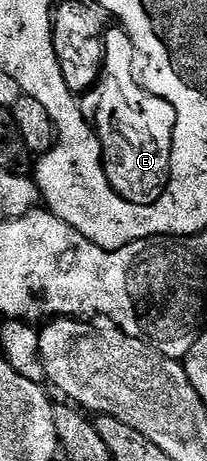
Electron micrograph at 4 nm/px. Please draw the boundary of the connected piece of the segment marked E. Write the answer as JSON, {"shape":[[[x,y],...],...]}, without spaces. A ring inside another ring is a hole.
{"shape":[[[116,22],[107,27],[104,36],[104,69],[100,71],[100,81],[83,95],[82,105],[84,115],[91,121],[93,130],[96,131],[100,146],[104,150],[104,171],[108,177],[108,183],[130,204],[150,206],[161,194],[166,192],[168,184],[172,182],[172,148],[174,142],[170,138],[170,128],[174,122],[174,116],[178,116],[178,108],[168,104],[168,98],[158,98],[158,93],[150,86],[144,84],[142,74],[142,51],[128,25]]]}

